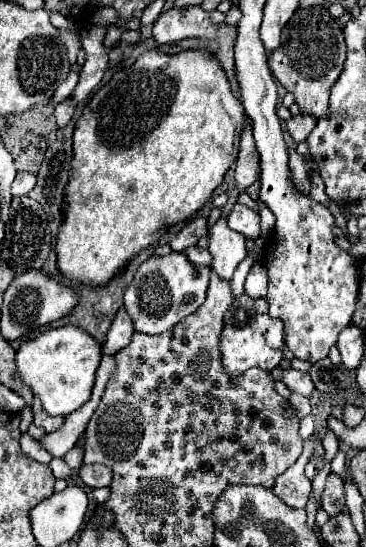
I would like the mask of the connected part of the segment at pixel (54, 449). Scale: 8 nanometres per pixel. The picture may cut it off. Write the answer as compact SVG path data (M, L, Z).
M96 386L94 392L92 392L90 402L86 402L86 406L84 406L82 410L76 410L74 414L66 416L64 426L60 426L56 432L48 434L48 436L42 440L44 448L46 448L52 456L64 458L64 454L66 454L70 448L74 448L74 444L76 444L78 438L82 436L82 432L84 432L90 416L92 416L94 410L96 410L96 406L98 406L98 402L100 402L100 398L102 398L102 392L104 392L104 388L98 388L98 386Z

